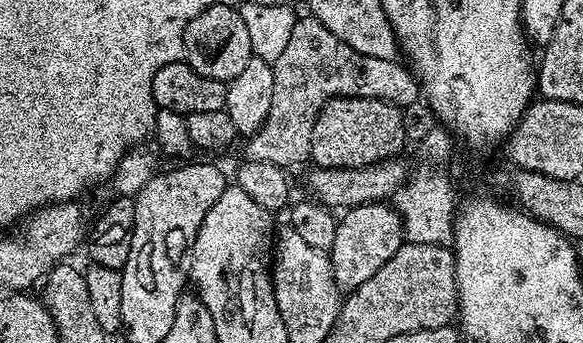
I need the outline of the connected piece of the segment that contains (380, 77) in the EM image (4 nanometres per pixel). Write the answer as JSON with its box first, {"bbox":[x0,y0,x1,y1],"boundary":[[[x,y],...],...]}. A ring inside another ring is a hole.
{"bbox":[244,18,423,169],"boundary":[[[298,18],[283,53],[272,63],[275,93],[271,93],[267,121],[244,140],[244,158],[271,161],[271,165],[286,169],[292,169],[300,159],[308,160],[311,129],[315,129],[319,113],[333,99],[378,99],[400,108],[418,102],[423,95],[421,85],[412,70],[399,62],[396,58],[379,60],[357,53],[317,19]]]}

